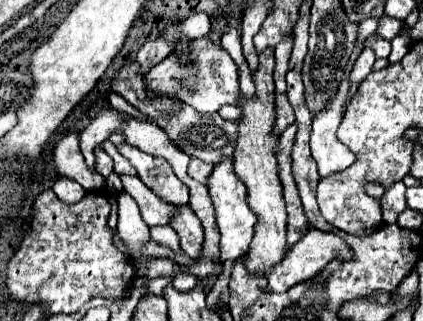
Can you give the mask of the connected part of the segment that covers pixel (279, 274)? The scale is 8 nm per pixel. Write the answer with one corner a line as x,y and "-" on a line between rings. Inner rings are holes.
310,226
308,232
306,232
292,248
286,250
284,258
270,268
270,272
268,272
268,276
266,276
266,278
268,278
268,284
266,284
264,290
270,290
270,292
286,292
286,290
292,288
294,284
316,276
316,274
324,268
324,264
330,262
330,260
336,258
336,256
352,258
352,252
350,252
348,246
344,244
344,240
338,238
338,236
332,234
332,232
320,232
320,230
316,230
316,228

